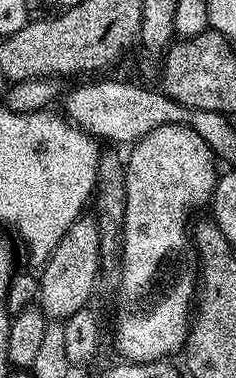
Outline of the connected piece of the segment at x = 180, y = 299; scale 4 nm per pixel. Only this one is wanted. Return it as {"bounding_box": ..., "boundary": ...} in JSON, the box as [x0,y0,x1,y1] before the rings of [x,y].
{"bounding_box":[114,123,220,362],"boundary":[[[166,123],[148,132],[128,151],[130,155],[126,154],[124,158],[126,211],[122,228],[122,279],[118,282],[118,319],[114,322],[114,342],[127,362],[156,362],[169,359],[169,354],[177,350],[179,353],[190,335],[198,280],[190,213],[201,206],[203,209],[209,203],[220,166],[208,144],[192,128],[180,123]]]}

